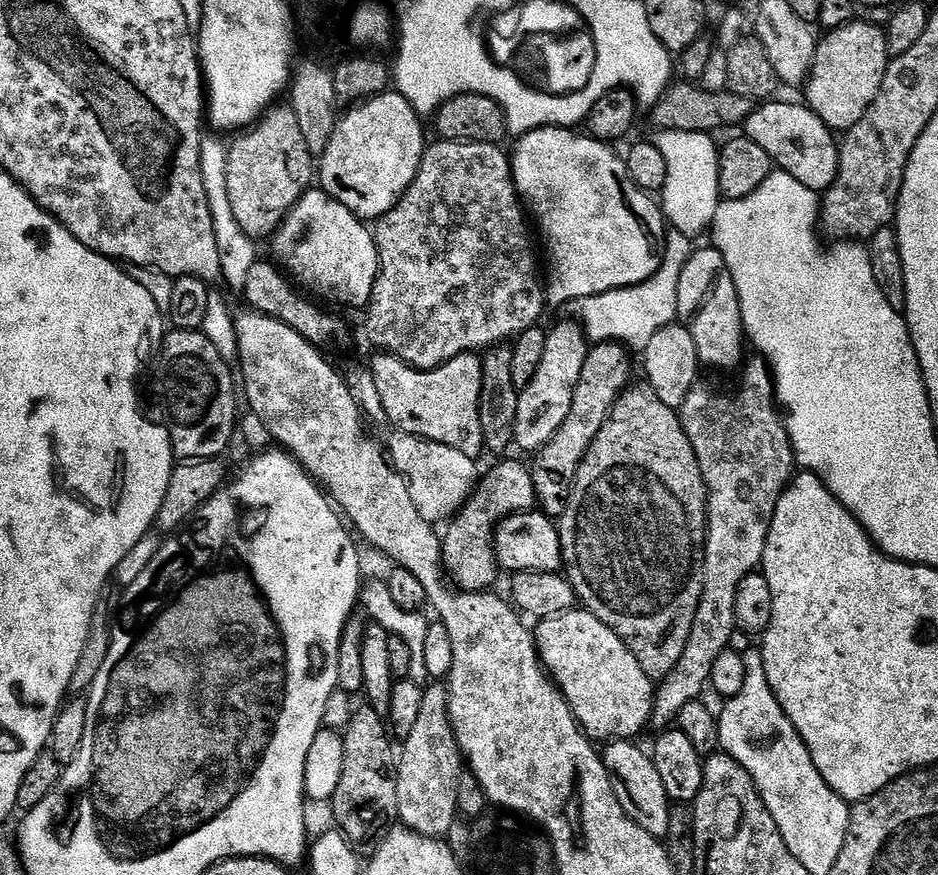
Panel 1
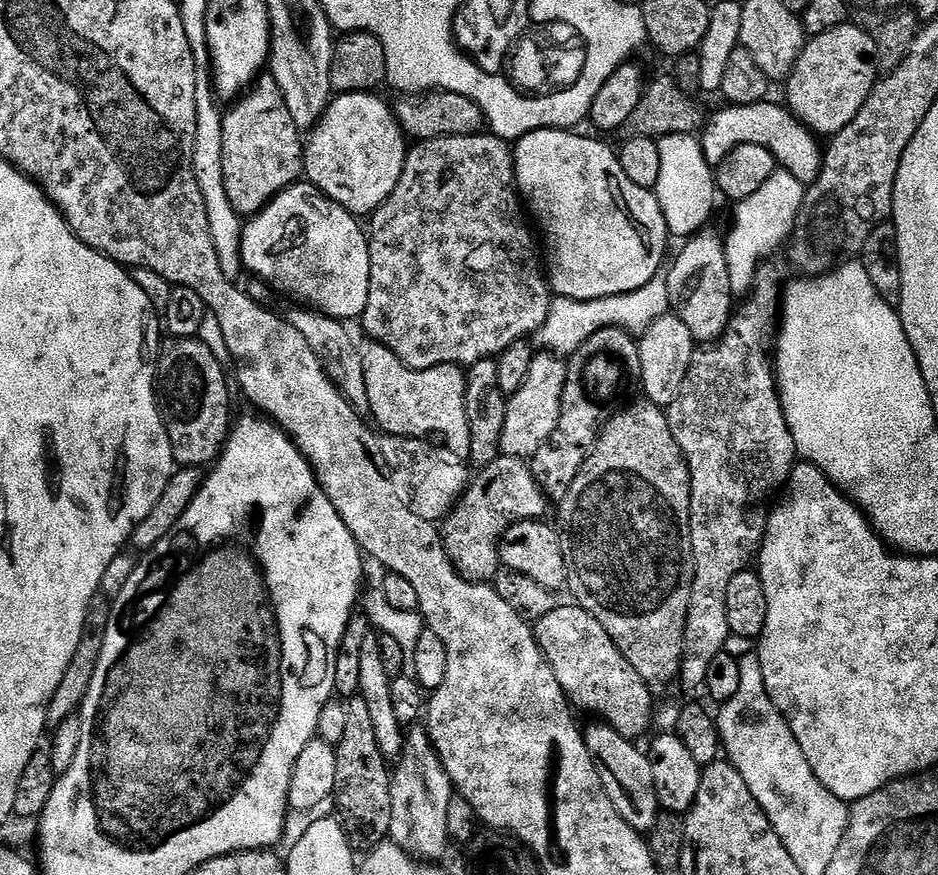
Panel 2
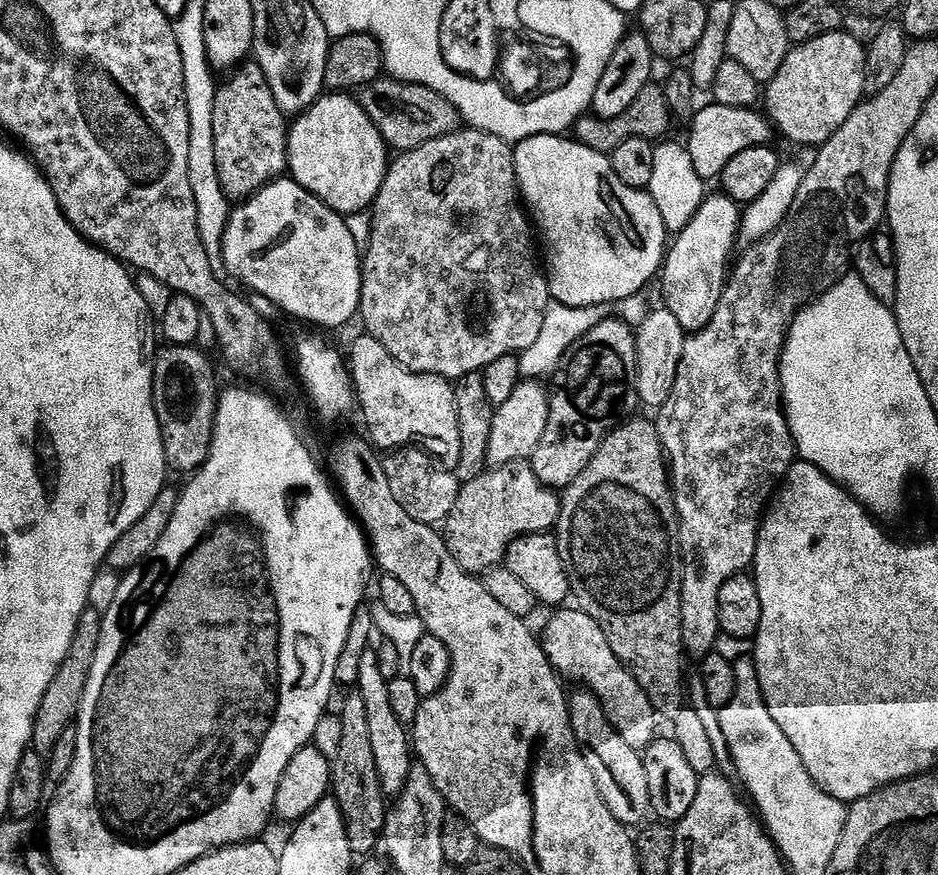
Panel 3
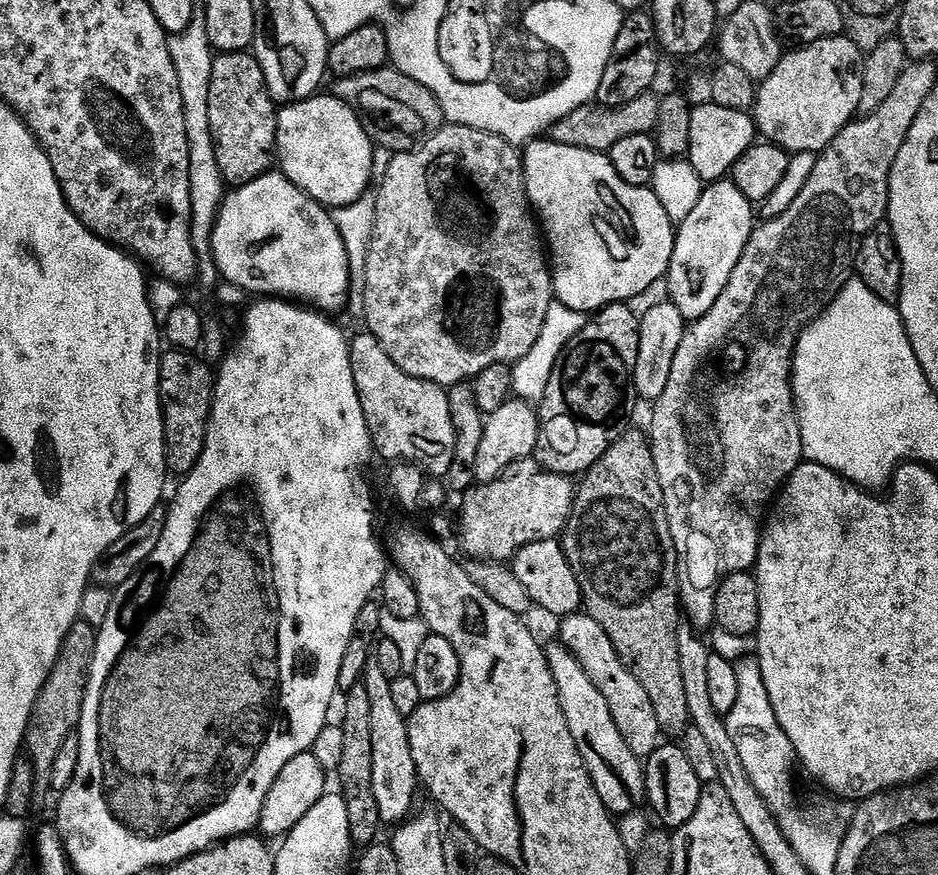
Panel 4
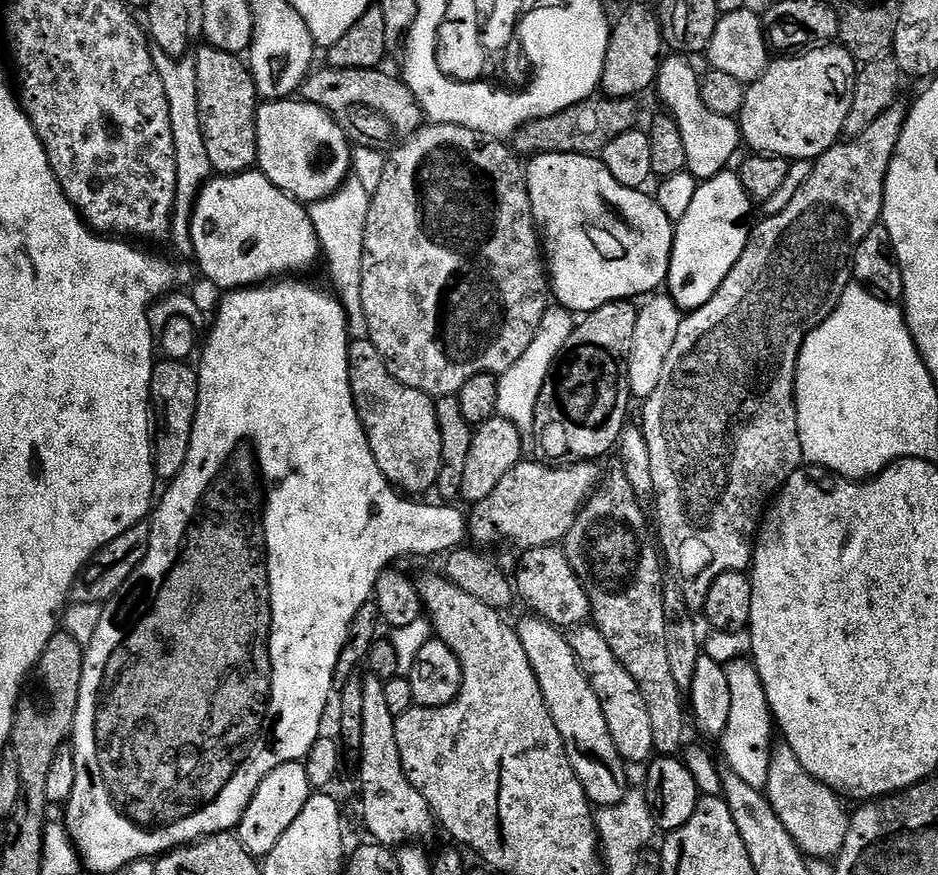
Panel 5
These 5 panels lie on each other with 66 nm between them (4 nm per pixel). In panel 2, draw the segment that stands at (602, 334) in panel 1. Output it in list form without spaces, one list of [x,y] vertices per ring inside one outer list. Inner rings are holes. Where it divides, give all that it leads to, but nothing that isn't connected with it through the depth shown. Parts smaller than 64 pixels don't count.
[[[663,275],[655,276],[646,286],[633,292],[607,296],[597,300],[571,300],[565,296],[556,296],[552,301],[546,322],[540,328],[538,339],[541,349],[561,358],[571,357],[578,342],[598,334],[598,330],[621,328],[633,334],[642,334],[658,318],[669,315],[672,299],[668,293],[668,281]]]

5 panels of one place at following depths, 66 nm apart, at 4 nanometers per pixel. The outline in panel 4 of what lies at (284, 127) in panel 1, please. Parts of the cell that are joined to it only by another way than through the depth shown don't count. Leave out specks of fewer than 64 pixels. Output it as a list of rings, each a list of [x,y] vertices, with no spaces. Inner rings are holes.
[[[251,51],[225,52],[213,59],[208,109],[218,166],[229,185],[249,184],[273,167],[278,108],[264,86],[262,66]]]

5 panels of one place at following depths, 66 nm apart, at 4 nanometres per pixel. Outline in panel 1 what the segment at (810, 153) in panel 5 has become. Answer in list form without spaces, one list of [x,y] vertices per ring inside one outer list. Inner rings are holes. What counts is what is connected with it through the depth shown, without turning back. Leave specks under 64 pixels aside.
[[[863,18],[841,28],[833,28],[825,36],[828,37],[825,40],[823,37],[816,45],[816,62],[806,81],[806,103],[817,116],[828,123],[829,128],[847,130],[854,127],[856,121],[862,118],[862,114],[866,114],[866,110],[880,92],[890,63],[888,37],[881,25],[879,28],[876,24],[867,24]]]

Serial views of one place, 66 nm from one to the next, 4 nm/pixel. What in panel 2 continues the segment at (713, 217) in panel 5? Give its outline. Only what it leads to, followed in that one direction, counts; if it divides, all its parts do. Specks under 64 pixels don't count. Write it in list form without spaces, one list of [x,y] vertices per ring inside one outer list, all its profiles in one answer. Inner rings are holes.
[[[701,231],[691,237],[685,243],[688,245],[677,254],[672,269],[670,264],[666,272],[668,293],[672,299],[671,307],[675,315],[679,316],[682,322],[686,322],[686,330],[690,330],[692,339],[697,342],[719,340],[728,329],[734,311],[734,293],[730,286],[730,270],[726,262],[724,240],[708,231]]]

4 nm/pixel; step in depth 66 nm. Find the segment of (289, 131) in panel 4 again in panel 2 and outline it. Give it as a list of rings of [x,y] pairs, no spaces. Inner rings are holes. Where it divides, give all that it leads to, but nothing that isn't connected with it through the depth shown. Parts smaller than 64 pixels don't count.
[[[371,91],[337,95],[304,145],[307,183],[353,214],[371,213],[394,194],[410,147],[395,111],[376,96]]]

